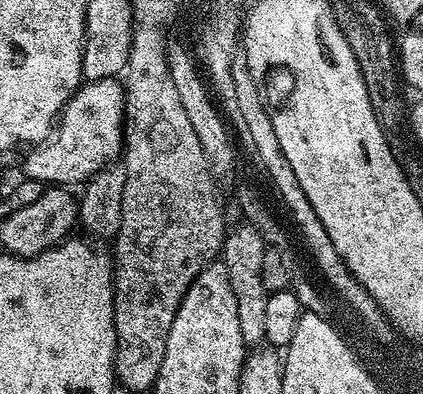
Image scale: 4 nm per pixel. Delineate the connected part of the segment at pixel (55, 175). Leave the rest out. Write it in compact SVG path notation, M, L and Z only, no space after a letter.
M118 77L84 81L64 104L51 137L22 159L24 175L32 182L72 188L78 182L78 186L86 184L95 173L114 163L125 150L124 99L125 86Z

